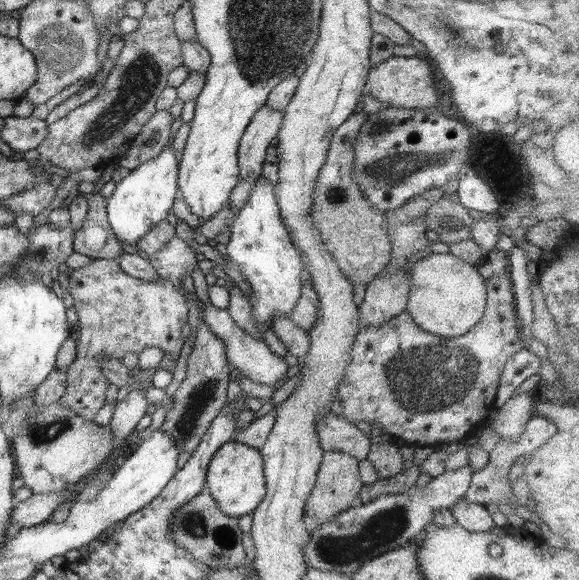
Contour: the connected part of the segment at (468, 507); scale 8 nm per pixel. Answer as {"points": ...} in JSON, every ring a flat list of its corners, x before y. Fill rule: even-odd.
{"points":[[462,498,449,507,454,519,465,530,473,532,489,532,494,527,490,516,492,509,485,504,477,504,468,498]]}

